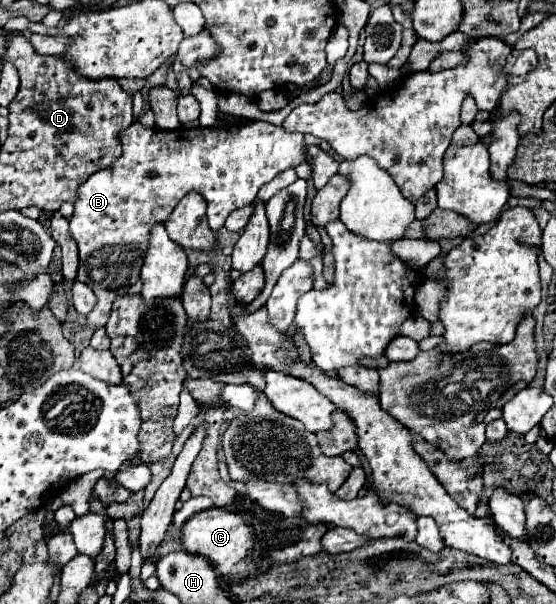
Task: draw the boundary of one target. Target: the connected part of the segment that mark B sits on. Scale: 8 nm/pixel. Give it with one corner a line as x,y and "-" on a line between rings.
134,121
122,133
122,157
112,163
108,169
100,169
90,175
80,187
74,201
74,215
70,217
70,235
78,243
80,267
78,279
82,279
96,295
96,307
86,315
86,325
100,329
106,325
114,297
122,295
132,283
138,281
140,265
144,259
144,249
148,245
148,229
154,223
164,223
176,203
188,193
198,191
208,203
208,221
214,231
218,231
226,217
246,205
252,205
258,189
272,181
278,173
298,167
306,161
304,153
304,135
290,133
280,125
266,121
250,121
238,127
212,127
212,129
176,129
164,131
158,127
142,127
140,121

